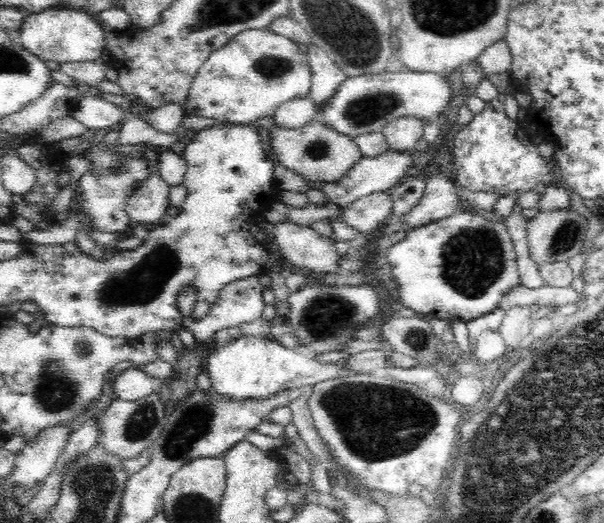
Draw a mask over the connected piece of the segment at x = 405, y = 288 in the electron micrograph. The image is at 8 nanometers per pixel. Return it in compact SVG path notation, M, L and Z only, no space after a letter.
M468 209L409 229L403 240L384 254L398 282L404 306L423 316L467 322L498 308L504 294L520 283L515 250L507 227Z

